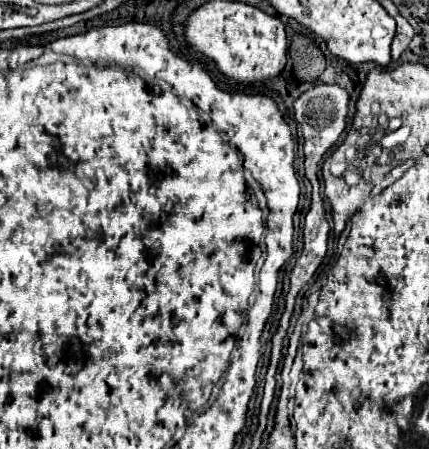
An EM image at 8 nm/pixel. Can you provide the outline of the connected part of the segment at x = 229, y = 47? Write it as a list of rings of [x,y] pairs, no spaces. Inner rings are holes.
[[[210,1],[196,9],[186,23],[186,41],[216,61],[226,77],[244,83],[276,77],[280,69],[284,69],[289,47],[284,23],[278,17],[268,15],[258,7],[234,1]]]

